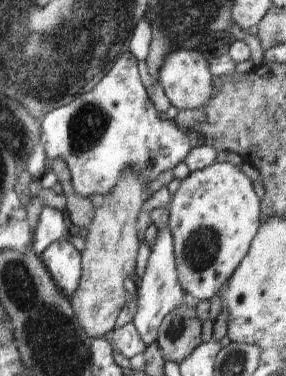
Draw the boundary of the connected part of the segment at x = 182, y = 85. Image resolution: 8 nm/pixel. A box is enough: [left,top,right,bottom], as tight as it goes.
[158,49,213,110]

